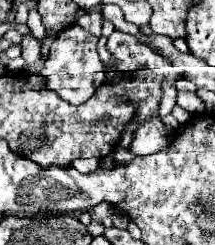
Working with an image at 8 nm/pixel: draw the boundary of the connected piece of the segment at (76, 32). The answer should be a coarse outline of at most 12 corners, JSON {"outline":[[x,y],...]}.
{"outline":[[70,25],[58,33],[40,71],[98,73],[98,37]]}

